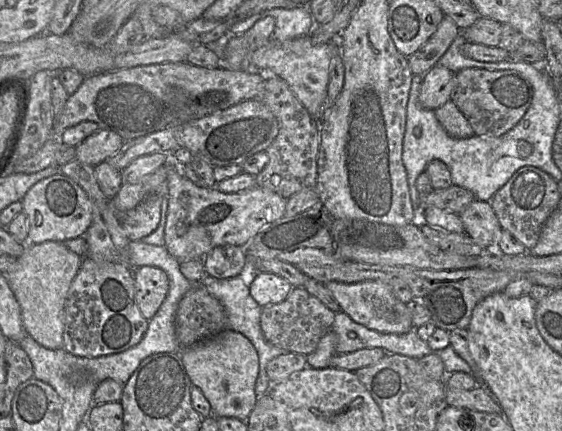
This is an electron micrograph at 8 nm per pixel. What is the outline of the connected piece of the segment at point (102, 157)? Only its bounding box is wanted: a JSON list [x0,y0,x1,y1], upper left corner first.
[75,129,124,167]

